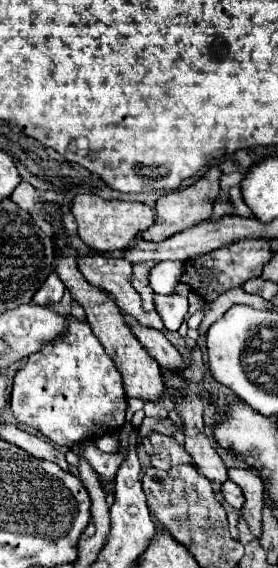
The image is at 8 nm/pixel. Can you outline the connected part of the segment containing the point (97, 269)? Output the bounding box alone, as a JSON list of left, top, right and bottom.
[77,253,189,359]

